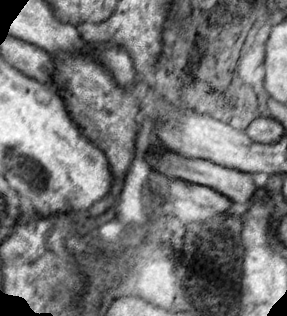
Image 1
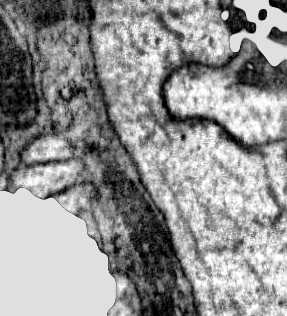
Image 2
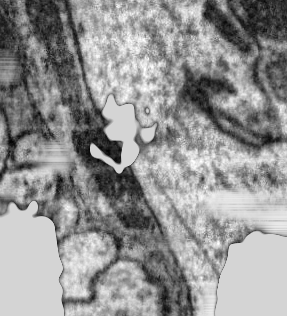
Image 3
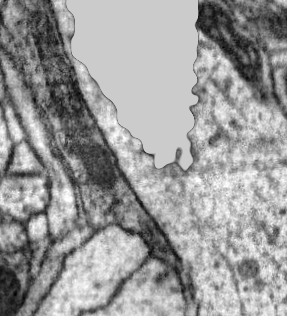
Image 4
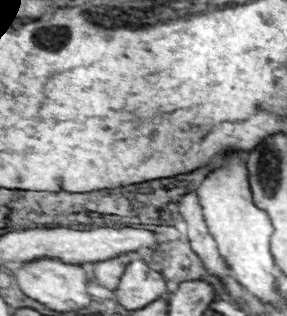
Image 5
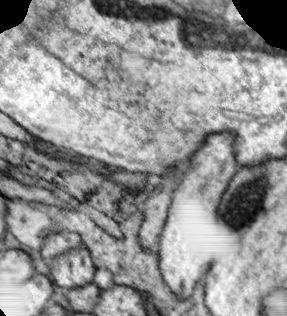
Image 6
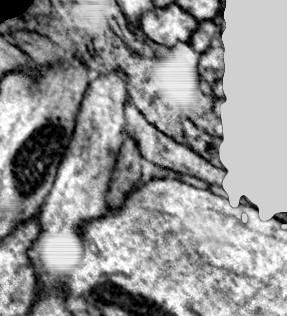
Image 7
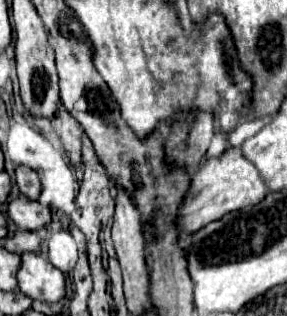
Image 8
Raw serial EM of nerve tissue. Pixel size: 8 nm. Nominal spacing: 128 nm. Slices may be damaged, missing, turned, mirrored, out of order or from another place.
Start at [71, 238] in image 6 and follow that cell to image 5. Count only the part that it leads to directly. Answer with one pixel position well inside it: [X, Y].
[109, 273]

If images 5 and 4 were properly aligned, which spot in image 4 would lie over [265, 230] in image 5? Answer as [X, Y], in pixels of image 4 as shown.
[115, 293]

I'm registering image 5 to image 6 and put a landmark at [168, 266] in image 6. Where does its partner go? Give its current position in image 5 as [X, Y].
[229, 242]

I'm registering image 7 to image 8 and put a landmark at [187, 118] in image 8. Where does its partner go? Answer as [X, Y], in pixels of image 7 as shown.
[145, 237]

